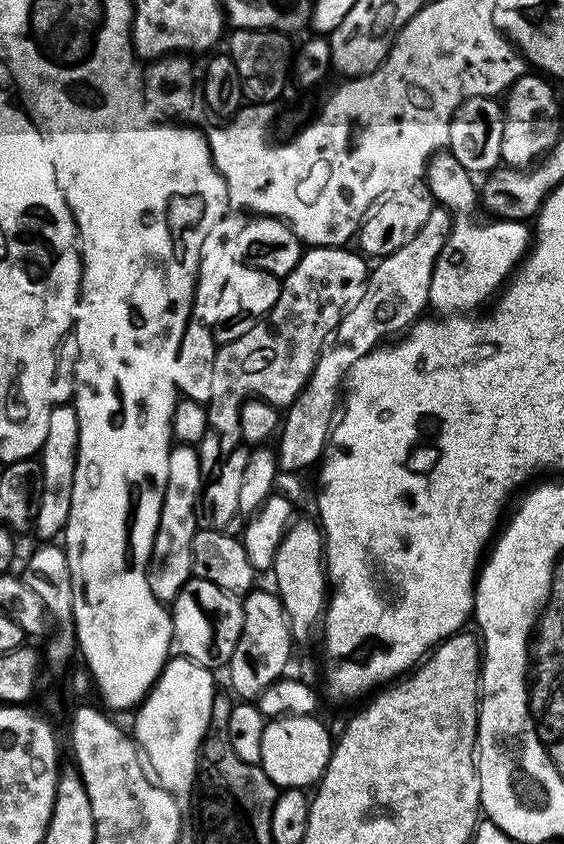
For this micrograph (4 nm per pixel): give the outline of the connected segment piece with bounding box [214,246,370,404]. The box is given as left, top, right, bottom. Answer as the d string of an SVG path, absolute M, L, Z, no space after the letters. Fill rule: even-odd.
M312 246L301 251L300 261L292 267L294 269L294 290L292 292L280 292L278 302L264 317L263 321L256 324L242 338L234 338L234 342L221 344L215 349L214 355L222 358L224 366L224 378L230 372L232 378L238 376L242 384L250 384L255 392L266 390L272 384L280 384L282 398L289 400L292 404L298 398L298 394L306 386L310 374L314 370L316 360L319 358L322 349L325 347L324 339L331 337L336 328L340 325L340 320L344 313L349 312L358 302L362 302L364 290L370 283L370 264L359 251L351 247L341 246L330 248L327 246Z

